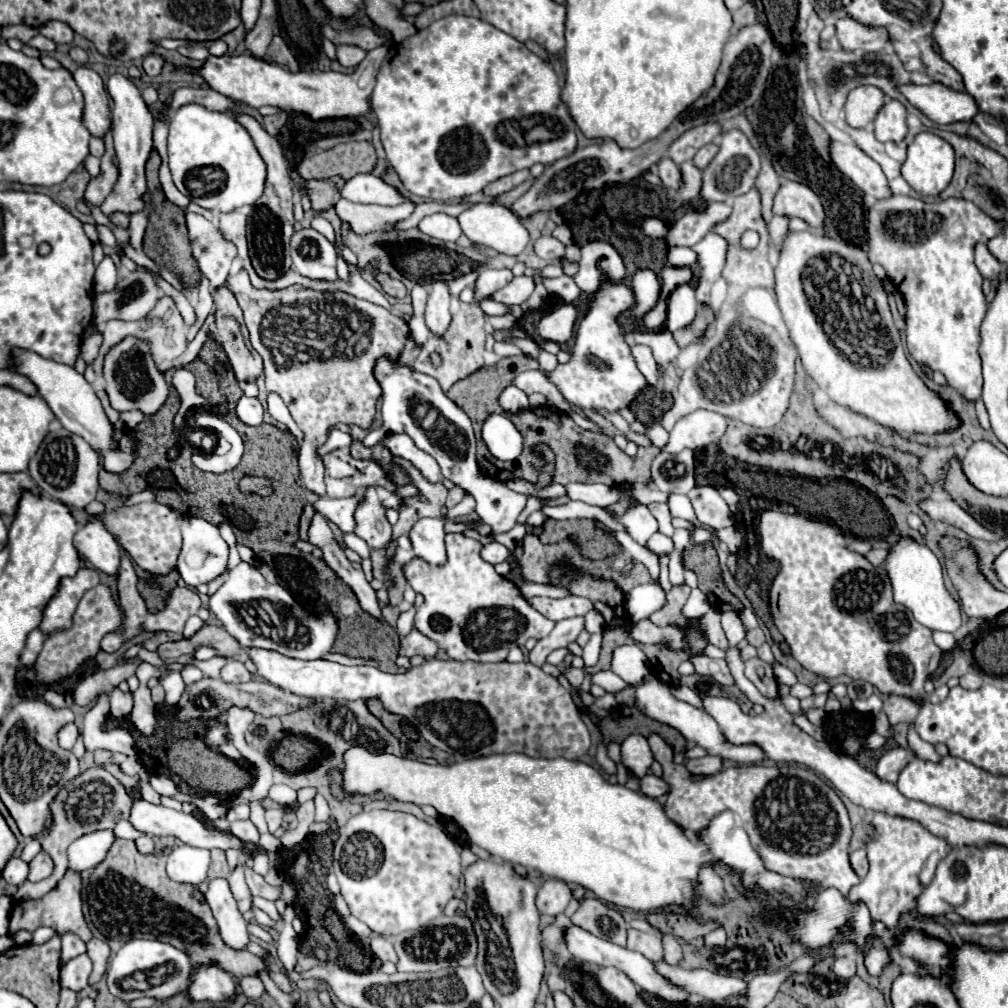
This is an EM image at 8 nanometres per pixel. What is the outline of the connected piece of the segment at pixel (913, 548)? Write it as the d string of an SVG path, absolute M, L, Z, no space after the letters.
M898 538L886 560L886 570L892 580L894 600L910 608L910 612L920 624L932 630L952 634L960 628L960 604L946 590L942 564L926 544L916 544L912 538Z

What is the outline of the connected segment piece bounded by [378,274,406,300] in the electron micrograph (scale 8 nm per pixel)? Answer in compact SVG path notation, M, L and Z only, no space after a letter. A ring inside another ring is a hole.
M386 274L378 276L378 280L380 280L380 284L382 284L382 290L384 290L388 296L398 298L398 300L402 300L402 298L406 296L406 288L404 288L404 284L402 284L400 280L392 280L392 278L386 276Z

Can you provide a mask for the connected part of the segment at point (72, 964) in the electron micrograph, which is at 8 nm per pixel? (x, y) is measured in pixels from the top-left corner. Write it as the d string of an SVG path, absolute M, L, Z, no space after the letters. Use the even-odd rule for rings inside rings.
M88 954L76 956L72 958L60 972L60 986L80 992L88 986L88 976L92 972L92 962L88 958Z

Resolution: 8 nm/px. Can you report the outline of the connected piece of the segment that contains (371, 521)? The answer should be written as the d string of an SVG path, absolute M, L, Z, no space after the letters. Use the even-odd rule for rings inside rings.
M364 488L362 500L354 512L354 520L354 534L366 540L370 548L384 548L384 544L388 544L390 522L386 520L386 508L382 506L376 488Z

